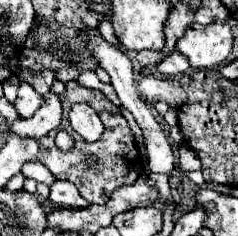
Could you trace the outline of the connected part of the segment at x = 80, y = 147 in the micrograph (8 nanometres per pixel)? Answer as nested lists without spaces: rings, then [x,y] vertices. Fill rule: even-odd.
[[[69,81],[65,83],[65,93],[61,95],[61,105],[63,105],[63,121],[59,125],[59,129],[55,131],[49,131],[45,137],[39,139],[39,155],[37,159],[55,175],[55,179],[63,179],[63,181],[71,181],[77,185],[79,193],[89,201],[89,203],[99,203],[103,205],[111,191],[119,189],[121,185],[133,185],[135,179],[141,175],[141,167],[139,167],[139,153],[137,153],[137,143],[135,143],[135,135],[127,123],[127,119],[121,115],[119,107],[115,107],[101,91],[95,91],[95,89],[87,89],[87,87],[81,87],[77,81]],[[75,103],[89,103],[89,107],[95,109],[95,113],[99,115],[99,119],[103,121],[105,125],[105,131],[101,135],[99,141],[95,143],[87,143],[85,139],[81,139],[69,125],[69,109],[71,105]],[[59,131],[67,131],[73,135],[75,139],[75,145],[71,149],[71,153],[61,153],[55,145],[55,135]],[[89,155],[95,155],[97,157],[97,163],[93,167],[89,167],[85,161]]]

